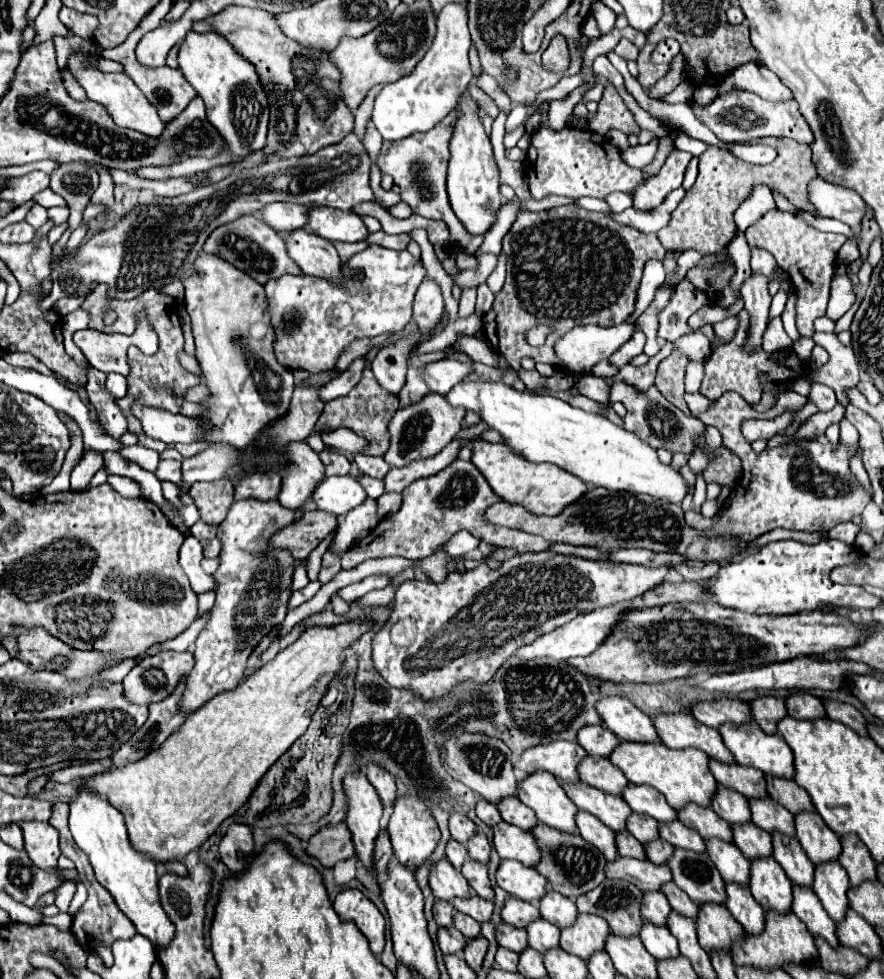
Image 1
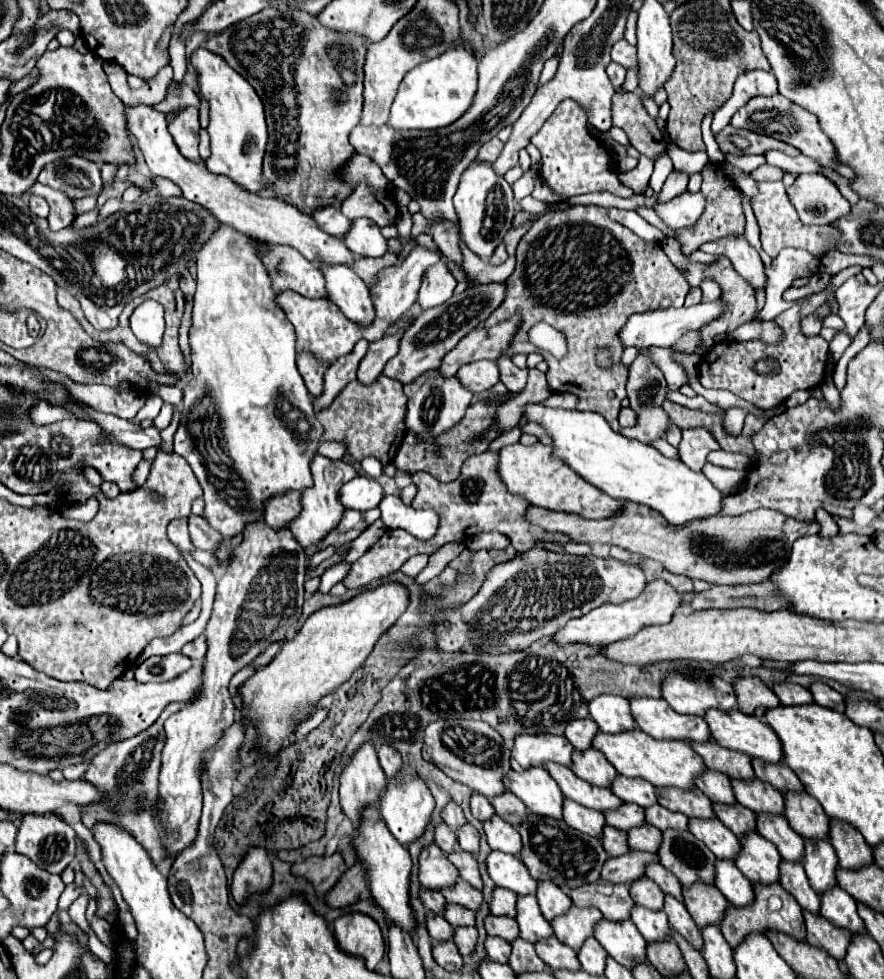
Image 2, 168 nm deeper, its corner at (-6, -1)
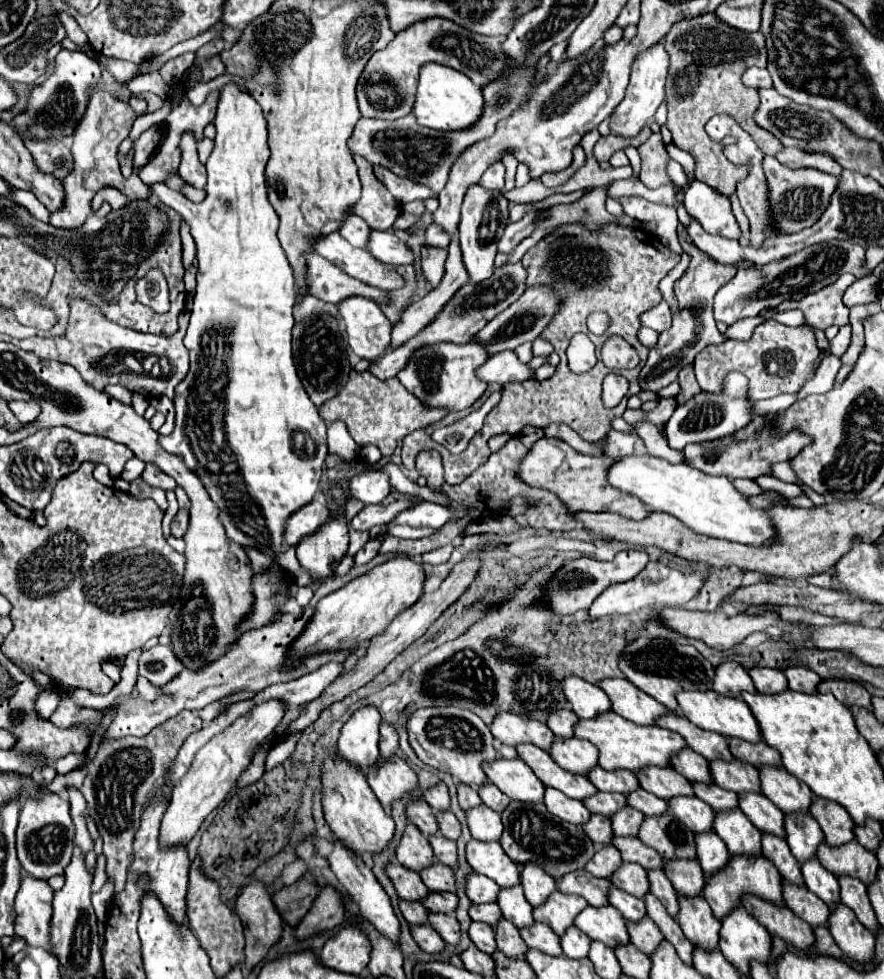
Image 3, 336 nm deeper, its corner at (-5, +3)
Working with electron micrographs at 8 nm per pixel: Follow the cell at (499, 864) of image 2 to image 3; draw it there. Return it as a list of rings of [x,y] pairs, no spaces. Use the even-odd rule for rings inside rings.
[[[471,839],[465,845],[467,863],[473,867],[475,873],[481,873],[493,879],[499,887],[513,887],[521,883],[519,865],[513,863],[497,841],[477,841]]]

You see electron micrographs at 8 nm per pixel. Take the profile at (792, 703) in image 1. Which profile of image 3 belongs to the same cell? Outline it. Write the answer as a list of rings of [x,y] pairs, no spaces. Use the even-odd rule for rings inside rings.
[[[753,667],[749,669],[749,675],[757,687],[759,693],[777,693],[787,689],[787,679],[783,671],[779,669],[769,669],[769,667]]]

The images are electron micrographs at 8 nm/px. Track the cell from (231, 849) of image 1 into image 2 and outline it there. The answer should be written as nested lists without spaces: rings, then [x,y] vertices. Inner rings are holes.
[[[250,847],[238,869],[232,877],[232,895],[238,903],[246,899],[248,893],[264,891],[272,883],[272,865],[268,859],[268,851],[262,847]]]

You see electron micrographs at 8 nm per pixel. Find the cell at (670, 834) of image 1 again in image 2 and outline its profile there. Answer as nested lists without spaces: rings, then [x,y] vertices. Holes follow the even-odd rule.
[[[654,805],[646,809],[646,821],[654,825],[660,831],[666,829],[678,829],[678,831],[688,831],[688,817],[682,813],[674,813],[662,805]]]

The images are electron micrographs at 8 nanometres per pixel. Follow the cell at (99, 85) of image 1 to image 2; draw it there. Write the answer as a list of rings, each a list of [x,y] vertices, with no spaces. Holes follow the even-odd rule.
[[[124,105],[124,115],[126,115],[126,125],[128,131],[136,137],[138,147],[146,159],[146,165],[150,171],[158,177],[174,181],[180,189],[182,195],[188,201],[194,201],[206,209],[224,225],[234,227],[236,231],[250,235],[260,241],[270,241],[270,243],[280,243],[280,245],[290,245],[298,249],[306,259],[322,259],[328,263],[344,263],[352,265],[354,255],[344,247],[344,243],[338,237],[326,235],[314,221],[308,219],[306,213],[298,211],[296,205],[290,205],[286,201],[280,201],[276,197],[262,197],[258,193],[250,193],[248,189],[240,187],[238,183],[226,179],[226,175],[216,175],[208,171],[202,161],[190,161],[178,151],[178,145],[174,143],[172,135],[168,133],[166,127],[166,113],[158,111],[154,105]]]

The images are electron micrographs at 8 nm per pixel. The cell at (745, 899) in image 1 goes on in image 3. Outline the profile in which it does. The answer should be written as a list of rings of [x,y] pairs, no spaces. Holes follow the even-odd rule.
[[[713,831],[695,833],[695,845],[697,845],[697,859],[705,873],[721,871],[719,867],[725,867],[725,863],[729,861],[729,851],[725,843]]]

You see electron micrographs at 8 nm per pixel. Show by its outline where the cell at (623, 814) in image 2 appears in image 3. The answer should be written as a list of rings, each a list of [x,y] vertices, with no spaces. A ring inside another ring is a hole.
[[[595,793],[591,797],[583,799],[583,805],[591,811],[591,813],[599,813],[599,815],[613,815],[613,811],[619,811],[621,807],[625,807],[625,795],[623,793]]]

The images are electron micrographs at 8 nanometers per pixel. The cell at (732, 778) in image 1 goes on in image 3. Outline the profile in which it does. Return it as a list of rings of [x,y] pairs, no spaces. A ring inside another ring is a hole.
[[[667,713],[667,715],[661,715],[659,719],[655,719],[655,723],[659,727],[667,727],[667,729],[673,729],[675,733],[679,733],[685,739],[687,747],[691,747],[695,753],[703,755],[707,761],[717,759],[717,757],[725,759],[725,761],[731,759],[731,753],[729,753],[729,747],[727,747],[723,735],[699,729],[697,725],[689,723],[689,719],[685,719],[683,715]]]

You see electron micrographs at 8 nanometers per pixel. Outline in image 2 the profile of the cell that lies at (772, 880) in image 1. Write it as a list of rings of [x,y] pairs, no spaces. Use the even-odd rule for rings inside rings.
[[[746,835],[740,839],[742,855],[738,855],[736,867],[748,877],[752,885],[774,885],[780,883],[780,861],[778,849],[762,835]]]

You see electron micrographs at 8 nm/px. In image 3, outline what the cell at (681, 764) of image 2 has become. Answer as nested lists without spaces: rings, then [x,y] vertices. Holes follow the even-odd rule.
[[[607,711],[593,719],[579,719],[573,727],[573,735],[579,739],[591,741],[599,751],[599,767],[603,769],[629,769],[639,771],[645,765],[669,765],[669,755],[677,753],[685,747],[685,739],[677,735],[675,731],[661,729],[657,725],[635,725],[631,721],[625,721],[621,715]]]

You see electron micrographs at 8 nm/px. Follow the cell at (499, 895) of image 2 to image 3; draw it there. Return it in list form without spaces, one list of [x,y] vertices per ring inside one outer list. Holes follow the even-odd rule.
[[[471,873],[465,881],[465,893],[473,903],[493,903],[497,901],[497,891],[501,887],[497,887],[497,883],[493,883],[493,879],[485,879],[483,875]]]

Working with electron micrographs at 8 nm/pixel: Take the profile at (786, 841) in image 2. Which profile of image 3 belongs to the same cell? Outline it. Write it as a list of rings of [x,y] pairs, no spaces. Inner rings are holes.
[[[739,793],[739,809],[759,829],[783,837],[783,813],[763,793]]]

